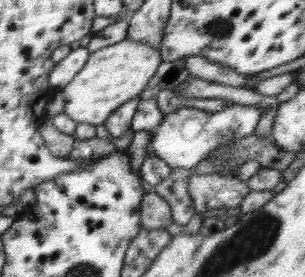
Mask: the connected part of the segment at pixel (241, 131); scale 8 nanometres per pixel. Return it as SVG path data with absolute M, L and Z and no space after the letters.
M233 104L221 112L204 112L197 108L181 106L167 114L162 122L150 131L151 152L164 160L172 169L182 168L191 170L198 162L201 162L211 151L215 151L221 143L229 141L231 137L244 138L255 132L261 122L263 114L269 109L257 108L249 104Z

